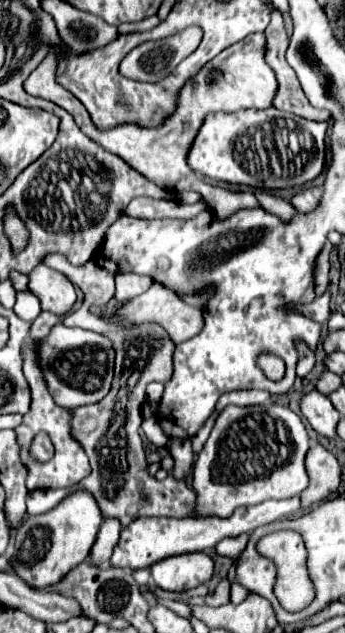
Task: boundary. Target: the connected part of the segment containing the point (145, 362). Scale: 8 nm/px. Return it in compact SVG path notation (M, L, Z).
M77 311L77 327L91 329L109 337L117 351L117 367L113 377L111 393L95 403L73 409L73 437L87 451L93 471L87 479L79 481L75 487L67 489L39 489L27 495L27 515L43 515L59 505L67 495L75 491L87 491L99 503L103 519L119 519L121 527L127 527L137 517L187 517L195 513L195 491L185 483L171 479L169 483L159 483L149 475L147 457L143 451L143 441L139 433L143 421L145 387L151 381L167 383L173 375L173 351L175 343L159 327L159 323L131 327L129 323L115 323L101 315L89 311Z

